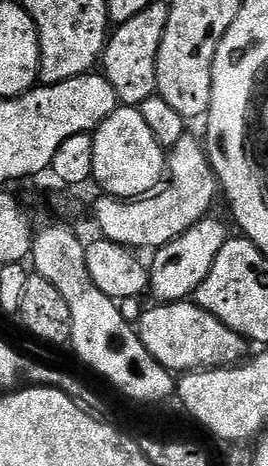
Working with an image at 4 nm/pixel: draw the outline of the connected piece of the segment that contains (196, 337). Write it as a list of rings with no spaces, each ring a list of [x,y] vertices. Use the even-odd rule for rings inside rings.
[[[192,300],[152,304],[152,307],[142,310],[134,325],[146,352],[150,352],[154,360],[158,360],[162,369],[171,370],[176,376],[237,365],[245,361],[249,353],[247,350],[250,349],[249,343],[241,334],[226,328],[226,324],[222,324],[216,316],[206,312]]]

